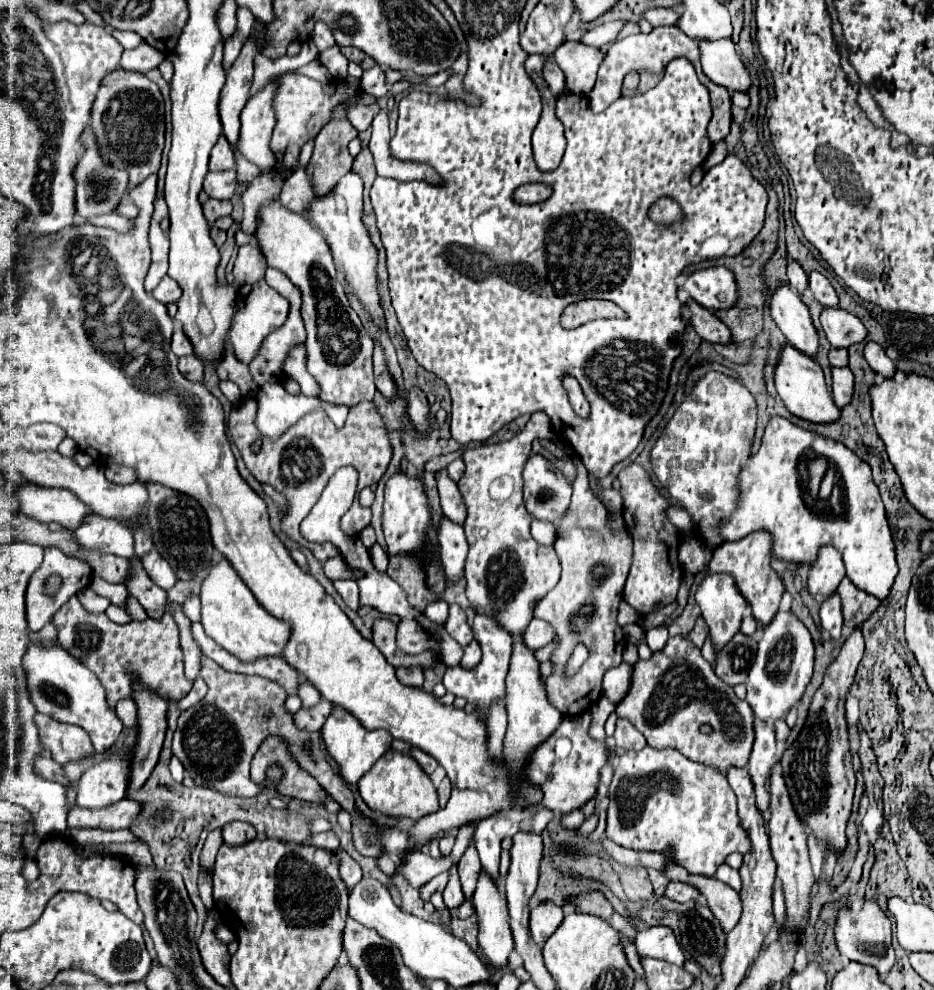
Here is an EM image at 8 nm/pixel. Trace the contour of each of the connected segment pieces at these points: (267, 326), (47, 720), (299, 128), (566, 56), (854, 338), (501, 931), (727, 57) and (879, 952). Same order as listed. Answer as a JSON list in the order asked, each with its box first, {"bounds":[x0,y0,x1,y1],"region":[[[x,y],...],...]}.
[{"bounds":[230,280,290,364],"region":[[[258,280],[256,284],[245,285],[242,292],[238,292],[237,305],[238,310],[234,314],[232,328],[230,328],[230,344],[232,344],[232,350],[236,352],[236,358],[248,364],[248,360],[256,356],[256,348],[260,348],[264,336],[268,336],[270,332],[274,332],[286,322],[290,302],[282,294],[272,290],[266,284],[266,280]]]},{"bounds":[34,714,94,764],"region":[[[36,714],[34,724],[38,726],[42,748],[50,750],[54,762],[58,764],[64,764],[68,760],[94,752],[88,734],[80,726],[58,722],[44,714]]]},{"bounds":[272,70,352,178],"region":[[[294,70],[282,74],[278,78],[278,86],[274,90],[274,112],[276,112],[276,128],[272,134],[272,152],[276,156],[276,168],[282,178],[288,178],[296,166],[298,166],[298,156],[300,148],[306,140],[314,138],[320,128],[330,120],[330,112],[336,104],[350,100],[352,90],[344,88],[344,82],[334,80],[328,86],[322,86],[320,82],[306,78]]]},{"bounds":[556,41,606,96],"region":[[[567,41],[556,50],[556,62],[566,74],[566,90],[588,96],[596,84],[598,68],[606,54],[580,41]]]},{"bounds":[820,308,866,348],"region":[[[824,308],[820,314],[820,324],[832,348],[848,348],[866,338],[864,324],[842,308]]]},{"bounds":[472,872,514,970],"region":[[[484,872],[480,874],[472,904],[478,914],[478,944],[482,954],[492,968],[500,970],[508,964],[508,956],[514,950],[514,940],[508,924],[506,898],[500,888],[484,876]]]},{"bounds":[696,38,750,92],"region":[[[732,38],[696,40],[696,44],[700,48],[702,70],[712,82],[728,88],[730,92],[748,92],[750,76],[734,50]]]},{"bounds":[836,900,894,974],"region":[[[866,900],[860,912],[852,912],[848,908],[838,912],[836,946],[838,946],[840,954],[844,954],[848,960],[870,964],[880,974],[888,974],[890,968],[894,966],[894,948],[890,942],[890,920],[878,908],[878,904],[874,900]]]}]

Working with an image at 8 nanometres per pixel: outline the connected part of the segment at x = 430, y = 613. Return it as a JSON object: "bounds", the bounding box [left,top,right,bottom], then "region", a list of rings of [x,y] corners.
{"bounds":[424,600,448,626],"region":[[[434,600],[434,602],[430,602],[430,604],[426,606],[426,610],[424,610],[424,616],[426,616],[428,620],[432,620],[434,624],[444,626],[444,622],[446,622],[446,618],[448,618],[448,604],[446,604],[444,600]]]}

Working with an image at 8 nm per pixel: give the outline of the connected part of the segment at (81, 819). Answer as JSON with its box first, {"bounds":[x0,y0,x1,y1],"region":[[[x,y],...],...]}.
{"bounds":[68,798,142,830],"region":[[[122,798],[120,802],[100,810],[86,810],[74,806],[68,812],[68,828],[100,828],[100,830],[130,828],[136,824],[140,812],[142,802],[136,802],[132,798]]]}

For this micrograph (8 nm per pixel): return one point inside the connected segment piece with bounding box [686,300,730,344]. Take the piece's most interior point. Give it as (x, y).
(708, 327)

